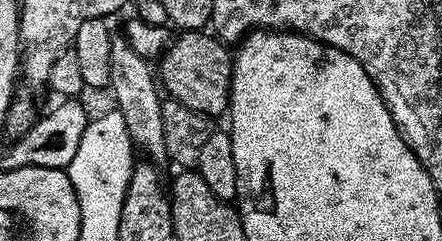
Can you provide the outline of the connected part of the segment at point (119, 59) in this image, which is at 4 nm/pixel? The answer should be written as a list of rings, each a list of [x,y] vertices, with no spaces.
[[[114,35],[111,39],[111,79],[107,86],[113,92],[115,107],[127,123],[129,137],[133,140],[134,150],[146,153],[148,160],[161,163],[166,160],[163,143],[163,111],[161,110],[162,94],[159,92],[159,81],[155,76],[154,66],[135,47],[131,47],[128,37]]]

